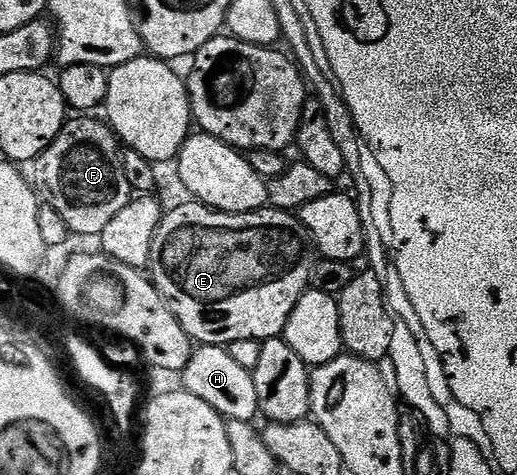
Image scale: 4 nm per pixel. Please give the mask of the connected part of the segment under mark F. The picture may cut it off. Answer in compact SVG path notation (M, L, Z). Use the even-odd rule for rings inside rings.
M80 114L69 119L64 129L50 142L48 149L34 161L34 187L43 203L66 222L69 233L99 237L102 230L133 199L134 193L126 178L122 145L115 132L103 119Z

